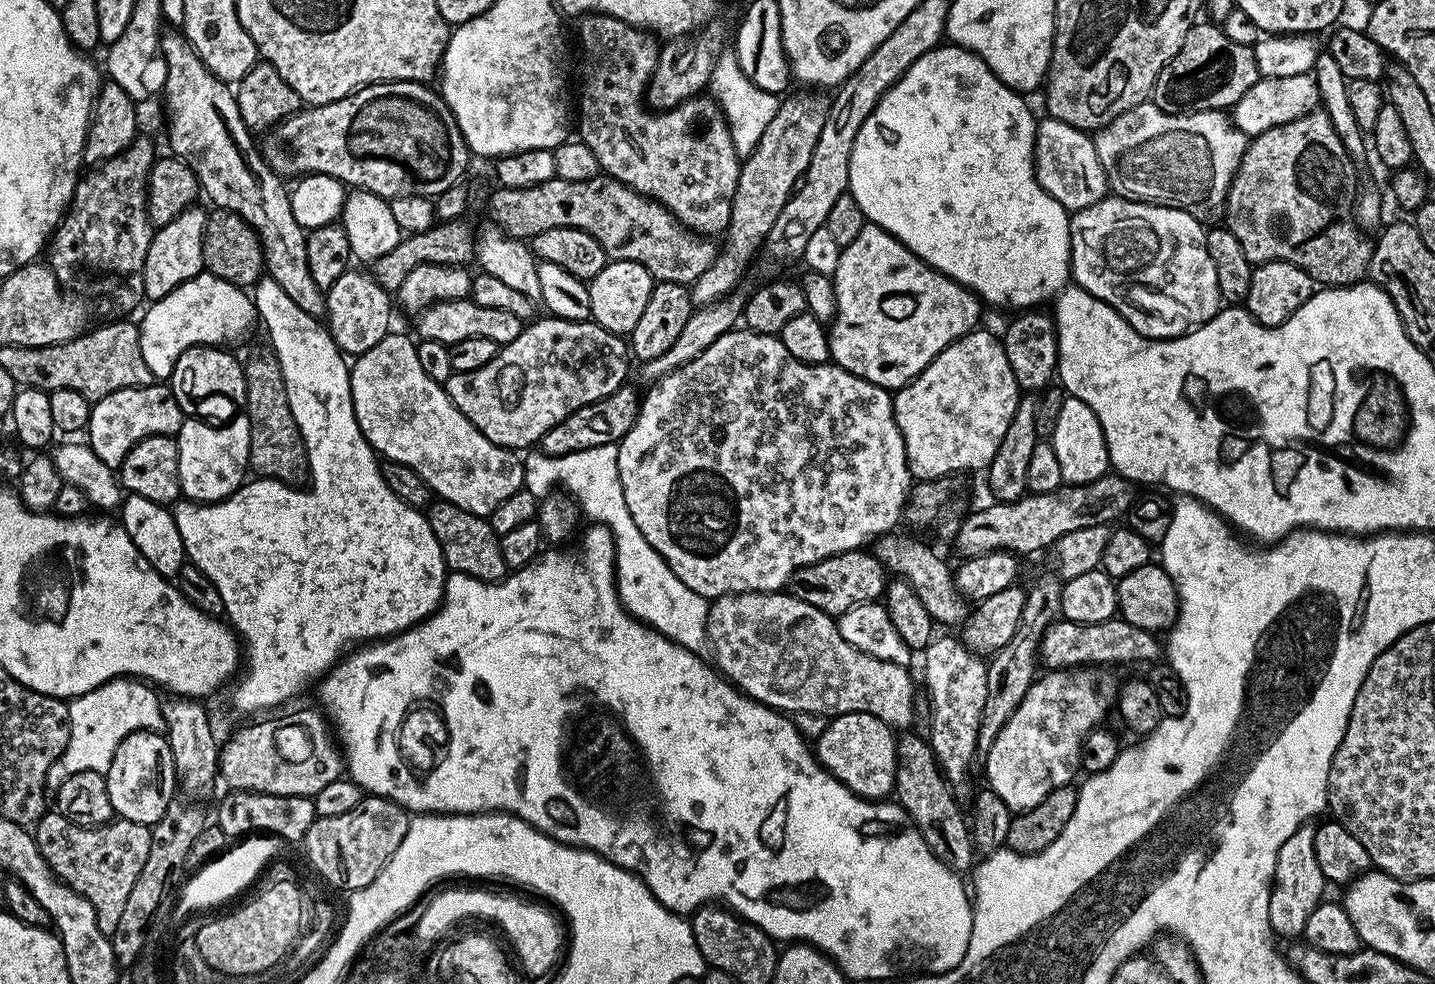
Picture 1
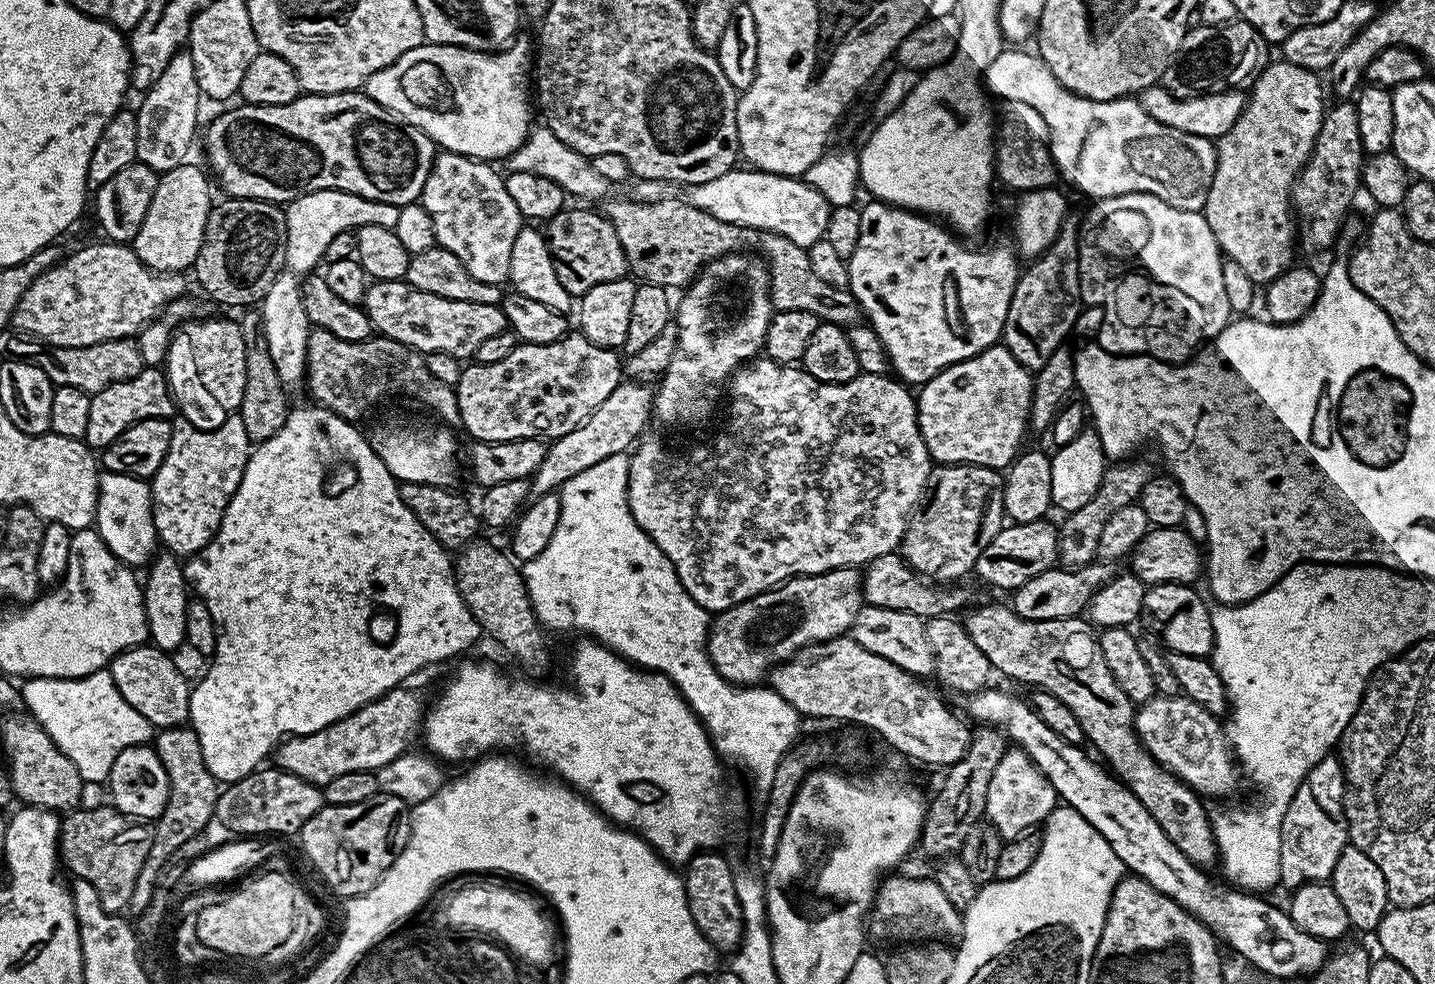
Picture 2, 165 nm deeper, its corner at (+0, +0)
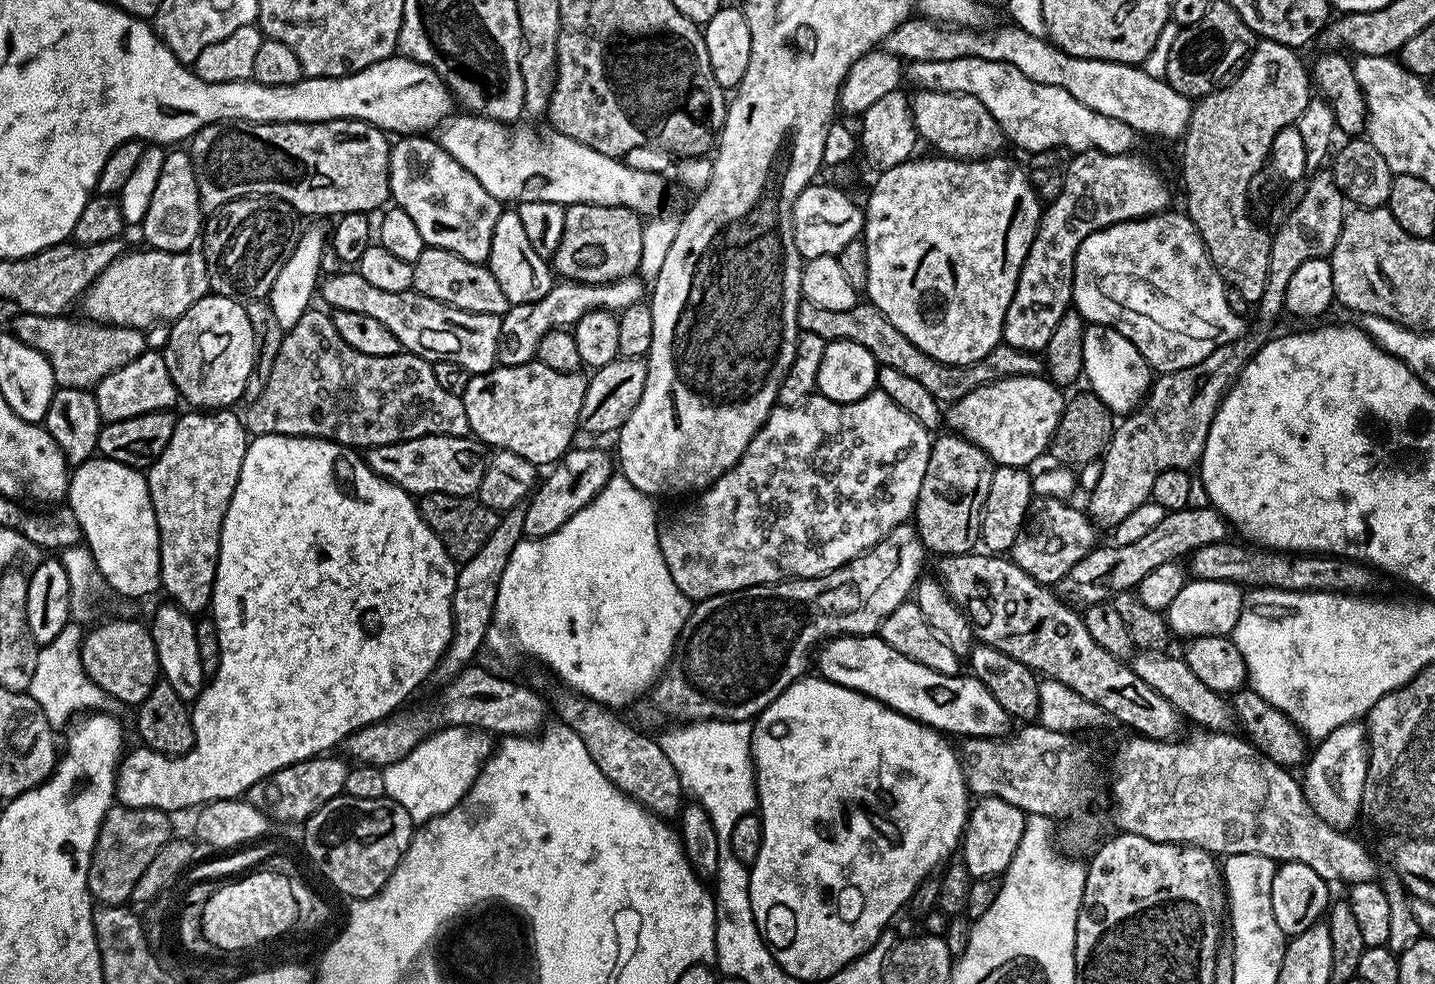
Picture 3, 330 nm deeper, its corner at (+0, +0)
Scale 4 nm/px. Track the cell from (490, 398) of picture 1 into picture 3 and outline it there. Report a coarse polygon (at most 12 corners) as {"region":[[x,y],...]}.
{"region":[[539,360],[469,375],[471,435],[552,466],[573,447],[583,371]]}

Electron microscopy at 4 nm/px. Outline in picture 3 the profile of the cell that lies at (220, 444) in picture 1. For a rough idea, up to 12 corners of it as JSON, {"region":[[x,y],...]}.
{"region":[[188,410],[147,469],[167,599],[212,602],[250,433]]}

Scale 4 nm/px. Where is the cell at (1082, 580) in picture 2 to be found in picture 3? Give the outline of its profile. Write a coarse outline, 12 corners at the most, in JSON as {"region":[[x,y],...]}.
{"region":[[1217,508],[1165,512],[1130,542],[1093,548],[1058,585],[1073,606],[1139,589],[1158,566],[1229,539]]}

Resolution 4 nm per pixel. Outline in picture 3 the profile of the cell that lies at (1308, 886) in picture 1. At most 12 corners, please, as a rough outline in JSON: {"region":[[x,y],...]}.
{"region":[[1330,730],[1303,765],[1306,802],[1341,830],[1362,814],[1368,730]]}

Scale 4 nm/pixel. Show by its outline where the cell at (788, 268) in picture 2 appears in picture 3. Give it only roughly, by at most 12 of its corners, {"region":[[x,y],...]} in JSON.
{"region":[[800,305],[800,330],[866,346],[877,364],[920,382],[939,402],[1044,361],[1001,342],[977,364],[918,350],[882,310]]}

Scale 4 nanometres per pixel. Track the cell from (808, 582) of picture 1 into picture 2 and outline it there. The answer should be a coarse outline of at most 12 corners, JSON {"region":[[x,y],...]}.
{"region":[[899,551],[862,572],[868,604],[921,618],[959,613],[968,592],[915,572]]}

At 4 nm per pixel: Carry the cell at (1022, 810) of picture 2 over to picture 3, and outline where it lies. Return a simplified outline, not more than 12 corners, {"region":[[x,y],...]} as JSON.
{"region":[[986,796],[971,805],[962,862],[977,880],[1003,877],[1025,812]]}

